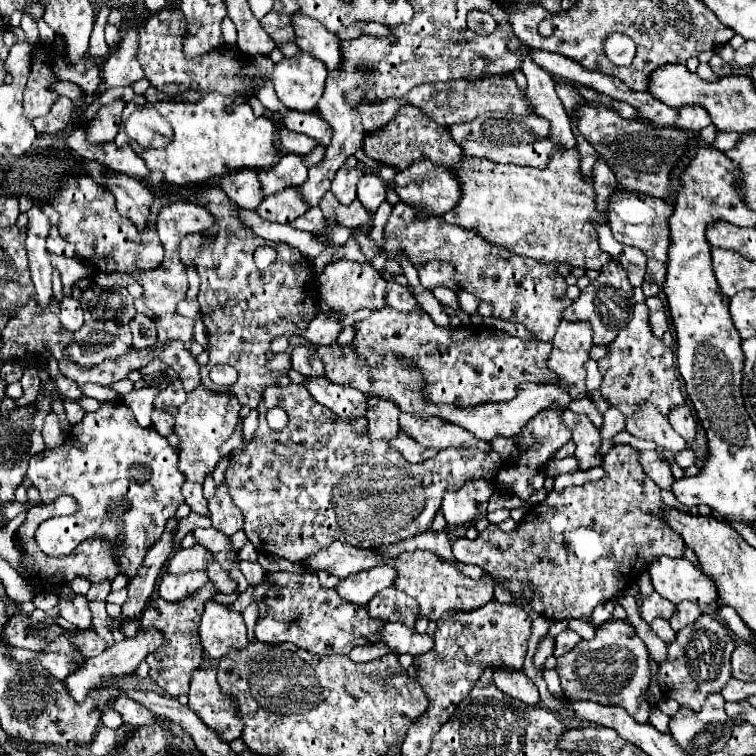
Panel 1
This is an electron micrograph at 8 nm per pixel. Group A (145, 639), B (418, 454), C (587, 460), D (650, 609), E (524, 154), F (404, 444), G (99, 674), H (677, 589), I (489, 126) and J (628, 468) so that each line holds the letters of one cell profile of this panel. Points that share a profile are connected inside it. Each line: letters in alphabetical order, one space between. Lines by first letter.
A G
B F
C
D
E I
H
J

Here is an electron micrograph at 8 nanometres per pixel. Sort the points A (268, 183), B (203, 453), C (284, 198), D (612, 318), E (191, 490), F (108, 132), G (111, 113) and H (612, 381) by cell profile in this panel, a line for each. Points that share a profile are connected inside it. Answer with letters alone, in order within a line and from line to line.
A
B
C
D
E
F G
H

